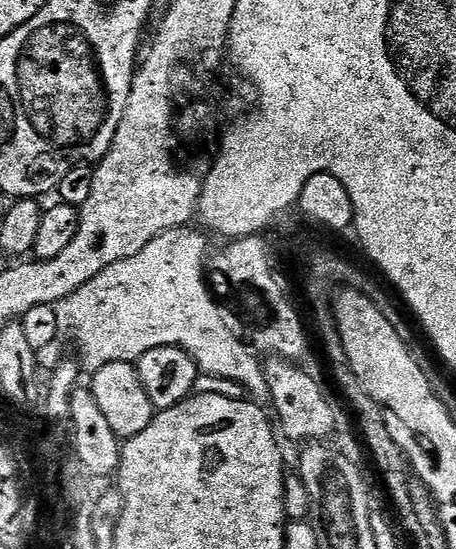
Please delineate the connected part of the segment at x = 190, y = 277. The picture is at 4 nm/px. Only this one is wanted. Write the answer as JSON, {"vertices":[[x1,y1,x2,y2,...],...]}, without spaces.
{"vertices":[[194,227,169,229,152,239,152,243,144,247,144,251,136,251,136,255,128,259,112,263,112,267,104,267,104,271,100,271,96,279,84,283,84,287,72,291,72,295,68,295,54,306,58,332,63,338,71,337,74,340,74,345,78,348,76,357,83,370,93,371,104,367,104,363,137,362,138,357,144,355,144,351,152,351,152,347,179,345,196,362,205,376,240,383,255,402,269,402,270,388,263,362,258,362,250,354,251,346,242,342,237,327,226,318,225,311,217,305,219,302,208,284,208,252,206,253,205,239,207,240]]}

